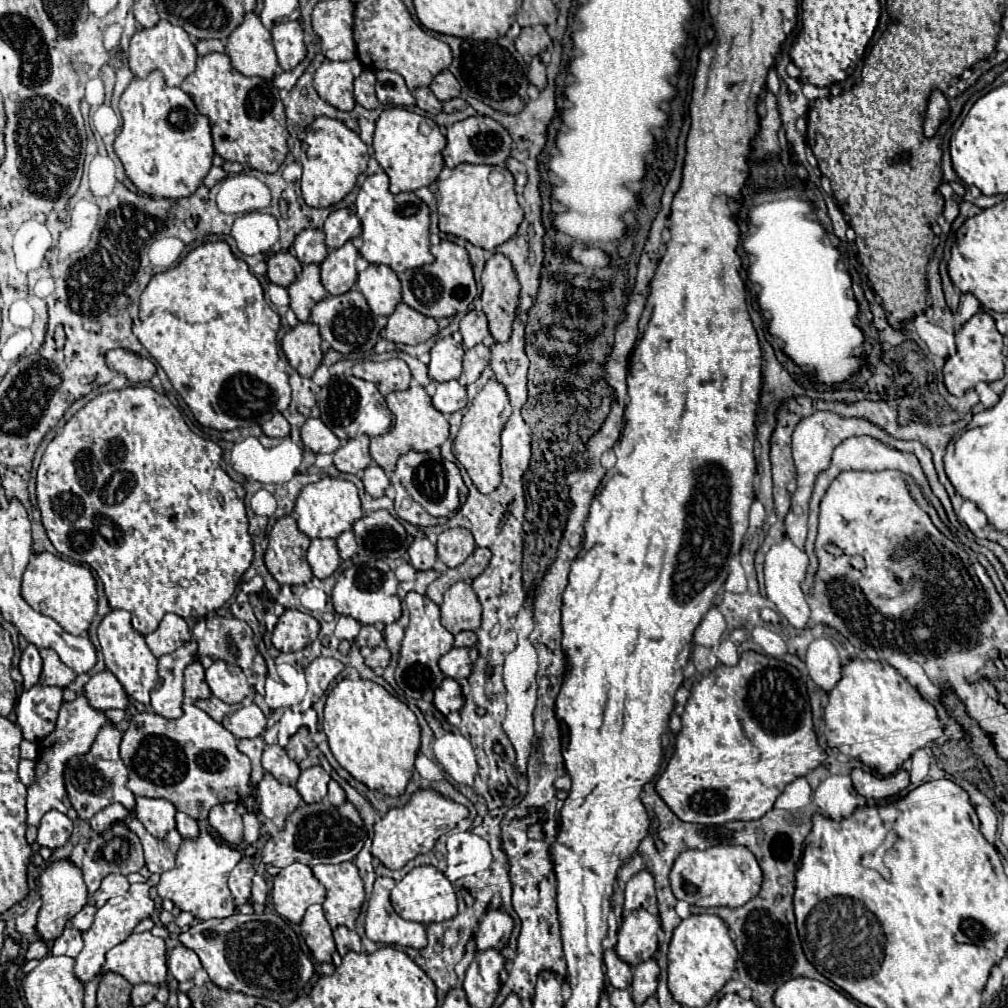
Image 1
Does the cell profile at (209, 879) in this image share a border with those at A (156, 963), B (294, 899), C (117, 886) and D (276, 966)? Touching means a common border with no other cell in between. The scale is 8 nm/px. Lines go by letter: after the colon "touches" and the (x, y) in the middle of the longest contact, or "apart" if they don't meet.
A: apart
B: apart
C: apart
D: touches (217, 918)

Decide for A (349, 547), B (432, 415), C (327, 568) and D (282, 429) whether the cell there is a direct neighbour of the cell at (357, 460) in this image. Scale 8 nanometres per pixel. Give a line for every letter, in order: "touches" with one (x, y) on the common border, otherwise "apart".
A: apart
B: touches (369, 451)
C: apart
D: apart

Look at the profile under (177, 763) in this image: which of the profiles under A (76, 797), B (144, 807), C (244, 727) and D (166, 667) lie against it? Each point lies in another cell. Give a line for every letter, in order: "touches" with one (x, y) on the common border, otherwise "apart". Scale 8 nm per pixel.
A: touches (125, 766)
B: touches (159, 798)
C: touches (229, 731)
D: touches (168, 718)

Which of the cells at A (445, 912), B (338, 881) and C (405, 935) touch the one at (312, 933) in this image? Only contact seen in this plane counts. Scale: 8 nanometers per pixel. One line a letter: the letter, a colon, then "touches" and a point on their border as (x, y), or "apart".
A: apart
B: touches (326, 918)
C: apart

